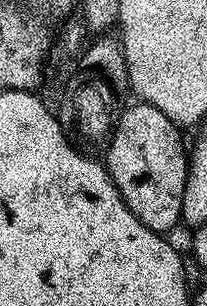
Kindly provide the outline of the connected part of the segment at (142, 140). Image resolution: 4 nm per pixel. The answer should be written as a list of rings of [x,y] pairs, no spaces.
[[[138,101],[124,106],[123,112],[115,123],[115,129],[111,132],[111,141],[105,148],[105,166],[115,182],[115,188],[121,193],[125,205],[150,231],[171,233],[175,226],[180,226],[183,217],[183,194],[185,193],[185,181],[187,180],[187,164],[189,151],[183,147],[184,132],[161,109],[153,109],[153,105]]]

